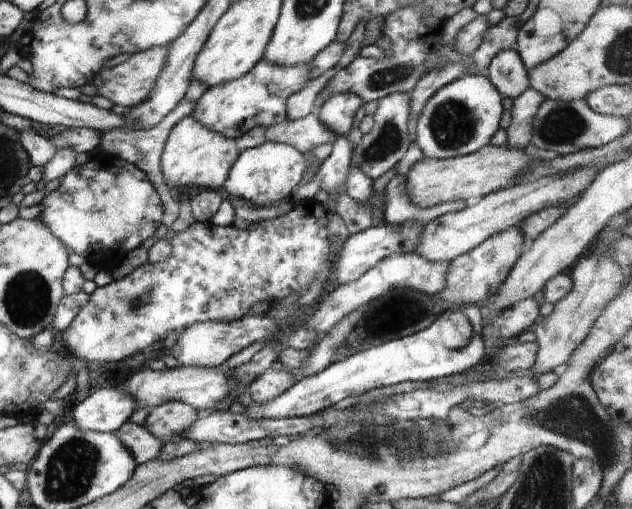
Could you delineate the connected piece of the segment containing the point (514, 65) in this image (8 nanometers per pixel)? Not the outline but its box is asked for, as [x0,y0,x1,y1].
[486,49,530,100]

